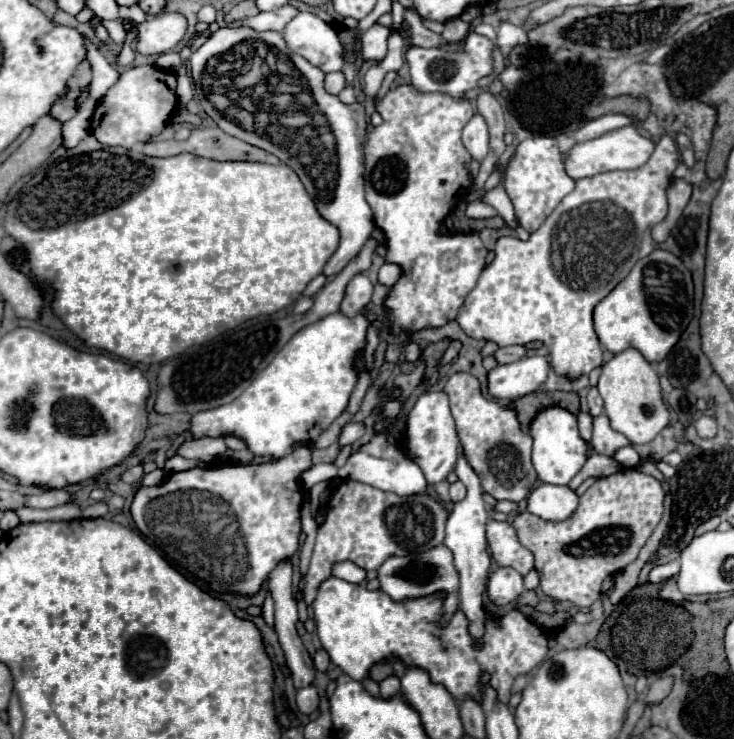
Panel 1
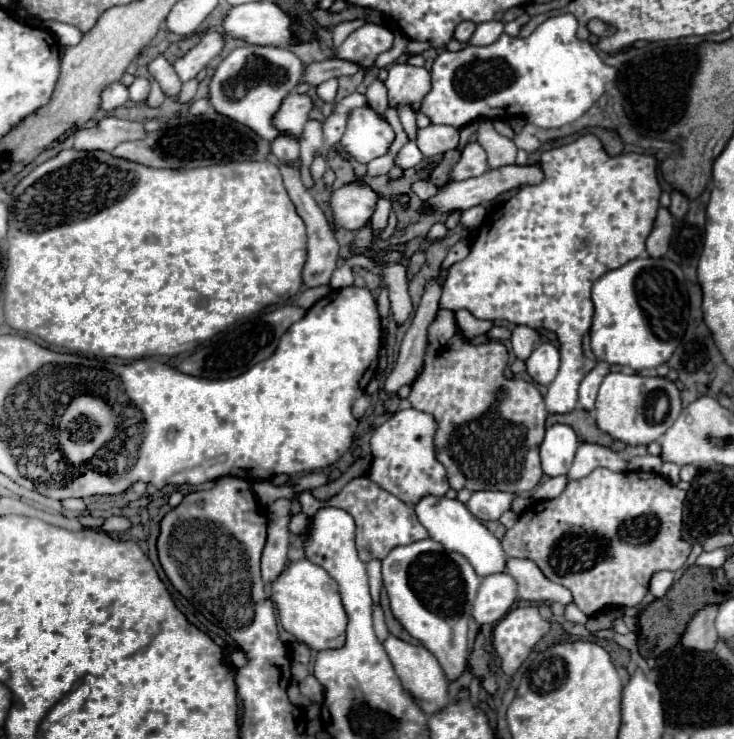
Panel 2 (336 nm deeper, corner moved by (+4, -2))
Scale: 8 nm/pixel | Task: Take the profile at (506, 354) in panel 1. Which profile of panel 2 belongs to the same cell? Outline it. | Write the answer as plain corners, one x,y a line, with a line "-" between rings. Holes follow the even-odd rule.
516,326
512,330
512,352
520,360
526,360
534,352
536,346
540,346
540,334
534,328

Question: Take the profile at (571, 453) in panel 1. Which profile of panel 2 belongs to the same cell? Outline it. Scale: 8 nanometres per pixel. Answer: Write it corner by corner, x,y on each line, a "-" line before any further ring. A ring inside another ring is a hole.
554,424
546,430
540,446
542,470
546,476
562,476
568,472
578,448
576,432
566,424

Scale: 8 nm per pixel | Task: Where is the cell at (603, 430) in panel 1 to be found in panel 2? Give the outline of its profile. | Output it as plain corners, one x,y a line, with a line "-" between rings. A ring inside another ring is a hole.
584,442
584,444
578,446
576,458
574,458
574,462
570,466
570,472
566,476
568,476
568,480
578,480
578,478
588,476
598,466
610,468
614,472
624,472
626,470
626,460
622,460
610,448

